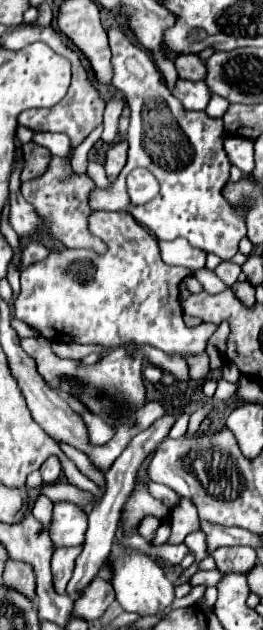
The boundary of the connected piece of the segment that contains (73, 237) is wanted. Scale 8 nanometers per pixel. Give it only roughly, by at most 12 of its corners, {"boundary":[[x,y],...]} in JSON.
{"boundary":[[54,156],[22,196],[64,246],[94,248],[88,194],[96,184]]}

